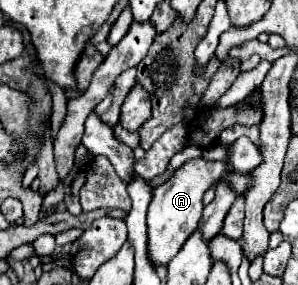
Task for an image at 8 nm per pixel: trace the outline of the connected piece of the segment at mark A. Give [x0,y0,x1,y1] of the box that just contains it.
[146,159,228,267]

